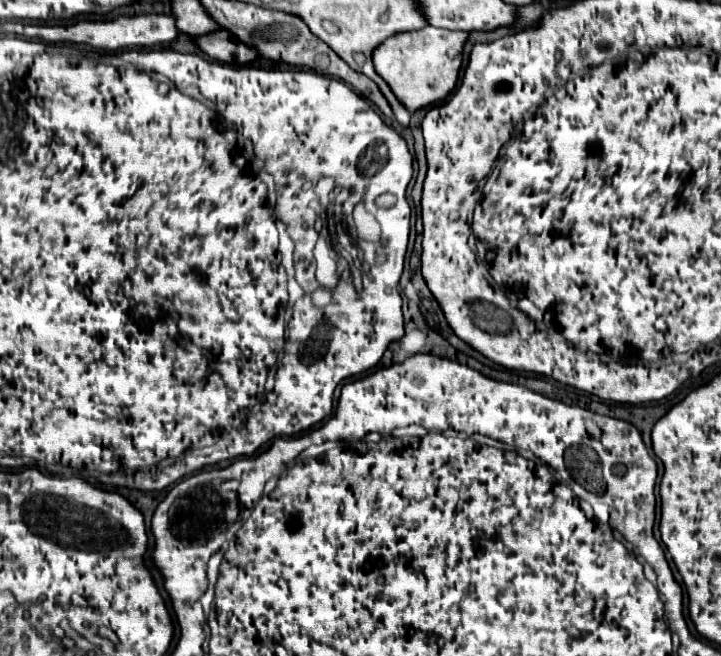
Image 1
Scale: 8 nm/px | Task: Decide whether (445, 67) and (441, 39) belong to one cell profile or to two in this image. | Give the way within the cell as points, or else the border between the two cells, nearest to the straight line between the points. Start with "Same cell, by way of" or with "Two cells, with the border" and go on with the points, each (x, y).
Same cell, by way of (447, 65), (445, 58)

